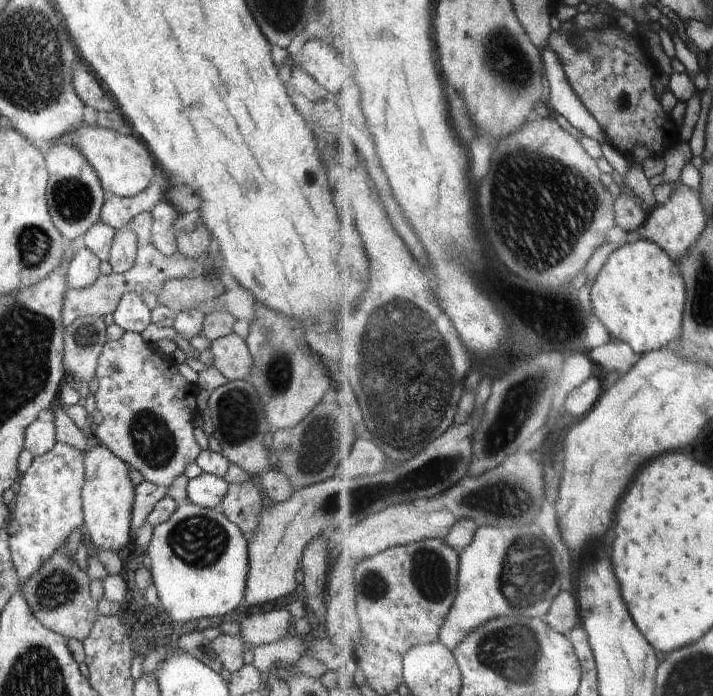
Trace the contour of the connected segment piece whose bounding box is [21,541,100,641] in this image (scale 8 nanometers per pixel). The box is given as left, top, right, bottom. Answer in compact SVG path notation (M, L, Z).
M67 541L58 547L40 570L21 584L23 597L27 600L32 614L38 622L66 640L76 639L83 641L88 638L96 619L100 613L97 609L98 601L90 595L91 579L81 569L74 559L66 554Z

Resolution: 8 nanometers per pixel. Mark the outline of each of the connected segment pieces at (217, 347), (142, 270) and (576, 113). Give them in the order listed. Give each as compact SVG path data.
M232 333L213 340L211 351L214 354L214 366L229 380L243 380L251 373L252 355L246 341Z
M140 213L129 222L128 228L134 233L137 240L137 257L134 266L128 272L121 275L116 273L100 275L98 280L87 289L67 288L61 310L64 328L76 319L88 316L104 317L107 314L112 314L125 294L136 293L141 296L144 292L152 292L154 296L157 296L162 292L162 285L170 279L191 279L192 277L205 275L210 271L210 268L206 266L207 254L201 257L188 258L177 250L172 256L163 255L154 246L151 239L152 223L151 213Z
M552 48L544 50L548 66L548 81L551 88L550 105L555 114L563 114L571 124L584 132L584 135L599 140L602 144L609 142L610 138L596 116L584 104L576 89L572 86L566 72L561 56Z

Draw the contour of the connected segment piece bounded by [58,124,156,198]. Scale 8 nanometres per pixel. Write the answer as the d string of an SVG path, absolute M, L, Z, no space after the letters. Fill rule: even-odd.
M84 124L82 128L62 135L58 142L70 143L82 151L98 175L104 192L108 191L122 198L133 197L145 191L155 175L156 160L146 150L146 146L140 144L136 138L112 129Z

